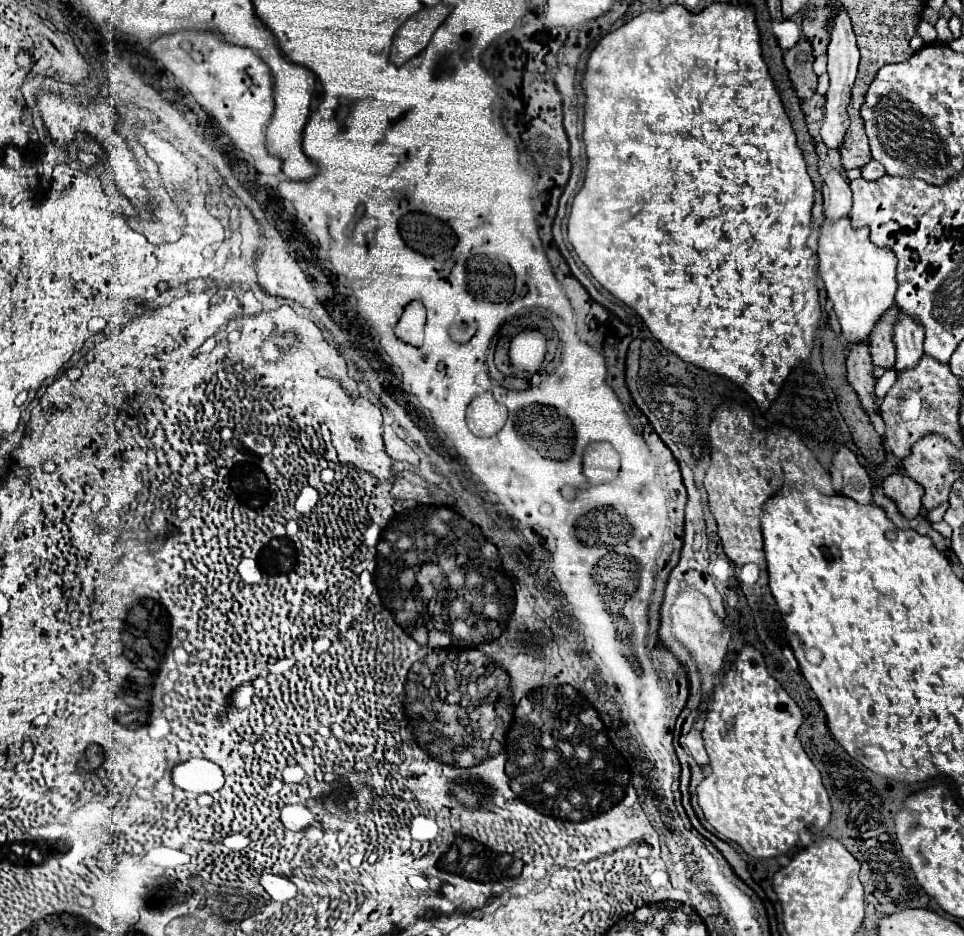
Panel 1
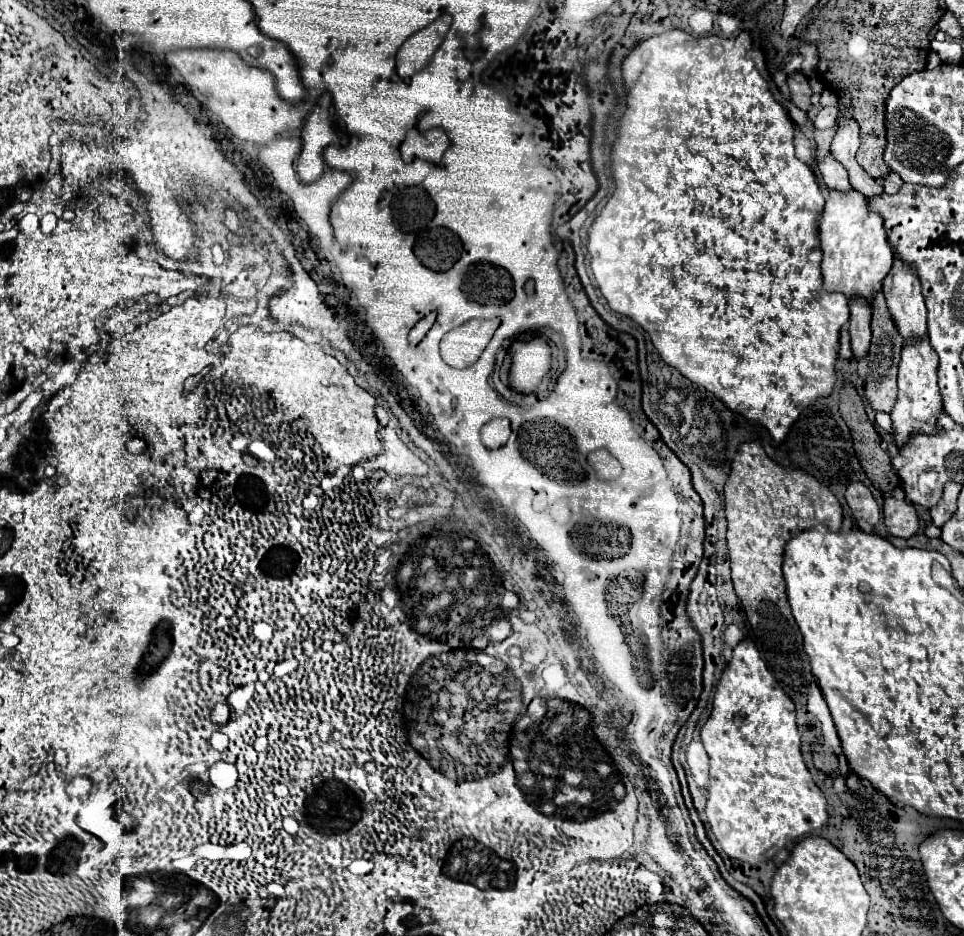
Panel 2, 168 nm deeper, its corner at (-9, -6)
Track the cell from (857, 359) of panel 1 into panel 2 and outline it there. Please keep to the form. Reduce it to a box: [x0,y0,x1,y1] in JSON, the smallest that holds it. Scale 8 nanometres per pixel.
[849,301,871,359]

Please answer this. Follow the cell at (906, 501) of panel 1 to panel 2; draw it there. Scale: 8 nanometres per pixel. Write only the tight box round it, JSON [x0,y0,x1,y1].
[883,497,919,539]

